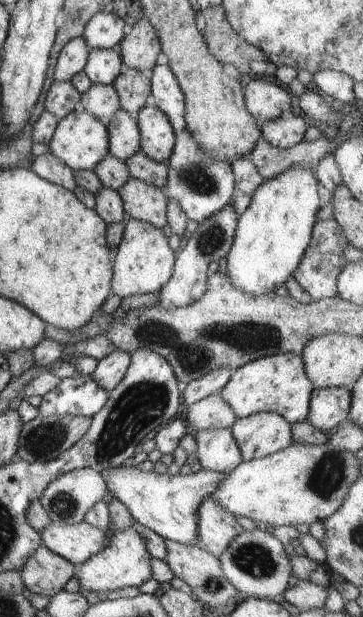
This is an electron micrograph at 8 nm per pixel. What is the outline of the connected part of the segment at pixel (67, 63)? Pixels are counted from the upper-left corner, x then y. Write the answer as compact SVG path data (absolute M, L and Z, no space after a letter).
M83 36L71 39L58 55L54 70L55 81L71 81L80 71L83 71L90 55L90 47Z

